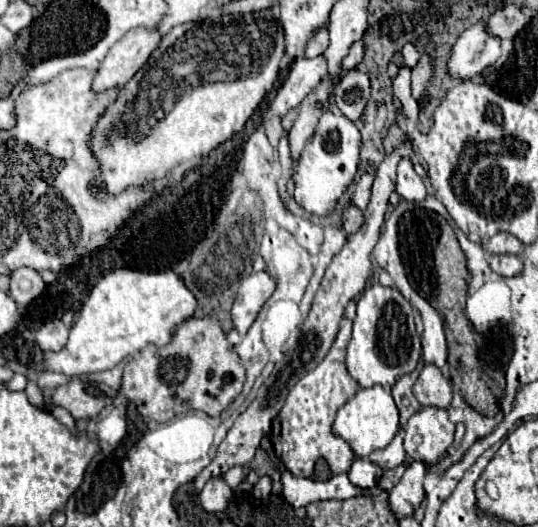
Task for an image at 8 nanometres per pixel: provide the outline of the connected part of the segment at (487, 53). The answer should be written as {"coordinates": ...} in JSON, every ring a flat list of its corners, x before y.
{"coordinates":[[486,22,474,24,454,42,446,68,452,78,470,80,500,58,498,38,490,38,482,26,486,26]]}

